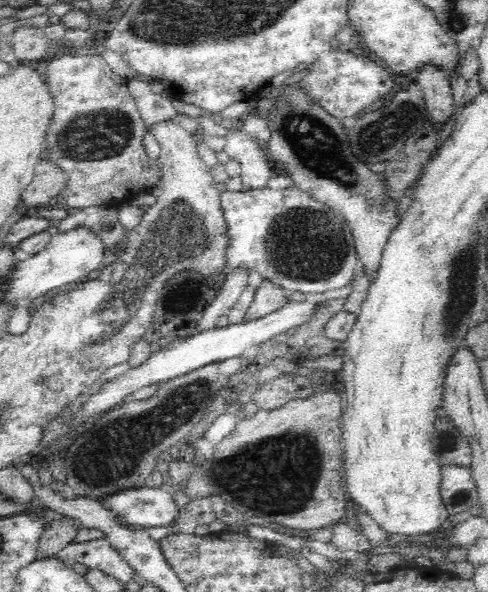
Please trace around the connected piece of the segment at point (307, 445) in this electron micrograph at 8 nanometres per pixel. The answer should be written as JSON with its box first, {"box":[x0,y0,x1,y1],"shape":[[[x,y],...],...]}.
{"box":[168,386,347,532],"shape":[[[329,386],[325,388],[323,392],[309,393],[306,397],[295,397],[288,400],[285,404],[282,404],[279,408],[274,409],[258,409],[258,412],[251,417],[244,417],[236,422],[235,428],[227,434],[227,436],[217,445],[215,448],[215,454],[213,460],[205,462],[203,466],[193,466],[186,460],[177,460],[171,462],[168,470],[168,475],[173,481],[173,485],[180,487],[185,483],[187,488],[187,494],[189,498],[209,498],[209,494],[219,494],[219,497],[225,500],[228,505],[236,505],[242,510],[254,514],[257,517],[267,519],[269,522],[275,522],[279,526],[289,528],[289,530],[303,530],[303,532],[313,532],[313,530],[323,530],[327,527],[335,527],[340,524],[346,517],[347,493],[344,489],[344,447],[343,447],[343,435],[342,435],[342,422],[343,422],[343,408],[345,408],[345,402],[343,402],[343,388],[339,386]]]}

